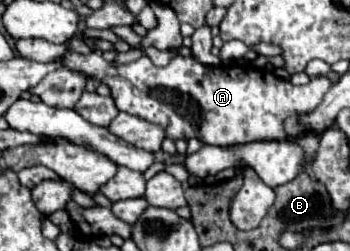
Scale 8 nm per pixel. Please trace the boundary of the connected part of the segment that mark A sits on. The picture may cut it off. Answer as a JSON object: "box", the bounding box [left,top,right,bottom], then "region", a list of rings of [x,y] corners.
{"box":[16,39,332,145],"region":[[[20,39],[16,41],[16,51],[20,57],[38,63],[60,59],[64,67],[106,85],[120,111],[162,125],[170,139],[198,137],[206,145],[284,139],[284,119],[314,109],[332,85],[328,77],[314,77],[308,85],[298,87],[276,77],[268,69],[244,67],[240,63],[208,67],[182,55],[176,55],[166,67],[156,67],[146,55],[138,61],[120,65],[106,61],[100,53],[74,53],[66,45],[54,45],[46,39]]]}

